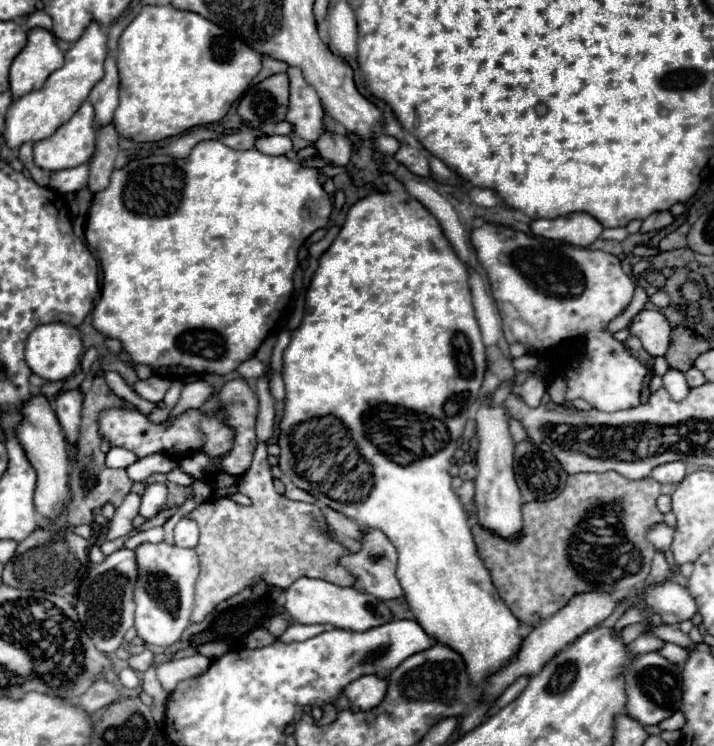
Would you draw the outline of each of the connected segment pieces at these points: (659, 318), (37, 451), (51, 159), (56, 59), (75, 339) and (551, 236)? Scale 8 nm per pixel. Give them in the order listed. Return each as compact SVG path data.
M642 310L638 316L634 316L634 324L630 328L632 334L636 334L644 348L652 356L666 356L672 336L672 326L668 324L666 316L662 312Z
M34 394L28 402L24 402L24 410L20 410L20 414L24 414L24 418L20 420L20 426L16 426L16 438L18 438L20 446L24 446L26 458L28 458L28 462L32 462L32 466L38 474L38 482L36 482L36 490L34 490L36 510L46 518L58 518L64 504L70 498L68 450L66 450L64 430L60 430L56 412L44 394Z
M86 100L80 106L80 110L64 126L60 126L56 130L56 134L34 144L34 162L36 162L36 166L40 166L42 170L48 170L48 172L56 172L56 170L64 170L64 168L76 168L76 166L80 166L92 158L94 142L96 142L94 108Z
M44 28L28 30L28 44L14 58L10 68L10 90L14 98L20 98L32 90L38 90L52 70L64 64L64 52L58 48L52 32Z
M62 322L58 324L42 324L32 330L26 342L26 364L34 374L44 378L46 382L62 382L72 376L76 366L80 364L80 358L84 354L80 332L74 326L66 326Z
M586 212L568 214L554 220L542 218L532 222L532 232L536 236L548 238L548 240L562 240L580 248L588 248L602 234L602 230L604 230L602 224Z

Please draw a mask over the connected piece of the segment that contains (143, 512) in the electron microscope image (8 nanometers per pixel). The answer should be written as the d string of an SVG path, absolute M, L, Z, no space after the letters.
M164 484L148 486L146 492L142 494L140 516L144 516L146 520L154 518L162 506L166 506L166 486Z

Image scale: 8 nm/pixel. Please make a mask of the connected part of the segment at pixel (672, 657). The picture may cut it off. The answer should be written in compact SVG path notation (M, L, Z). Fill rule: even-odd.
M666 642L658 652L660 652L660 654L664 654L664 658L668 658L668 660L670 660L670 662L674 662L674 664L680 664L680 662L684 662L684 660L686 660L686 652L684 652L680 646L670 644L670 642Z

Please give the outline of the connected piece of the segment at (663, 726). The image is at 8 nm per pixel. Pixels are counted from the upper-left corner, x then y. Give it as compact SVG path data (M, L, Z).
M674 712L664 722L660 722L660 730L680 730L684 726L684 716L680 712Z

